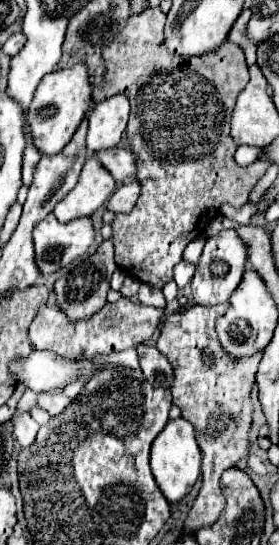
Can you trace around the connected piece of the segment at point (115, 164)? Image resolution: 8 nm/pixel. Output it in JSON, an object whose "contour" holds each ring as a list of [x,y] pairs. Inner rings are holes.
{"contour":[[[101,149],[95,153],[101,165],[115,177],[115,181],[129,181],[135,177],[135,157],[131,149]]]}

